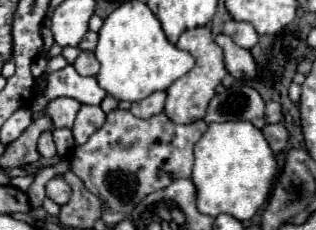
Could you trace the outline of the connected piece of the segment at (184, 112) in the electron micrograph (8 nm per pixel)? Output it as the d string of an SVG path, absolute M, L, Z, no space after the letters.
M206 25L184 31L180 35L180 39L178 39L178 47L188 51L196 59L196 65L194 65L194 69L190 73L186 73L184 77L180 77L178 81L174 81L168 87L168 99L166 99L164 113L174 123L192 123L196 119L204 119L206 107L208 107L210 99L214 97L216 87L220 85L220 81L226 77L228 71L226 71L224 61L222 61L222 49L216 45L214 35L212 35L210 27L206 27Z

